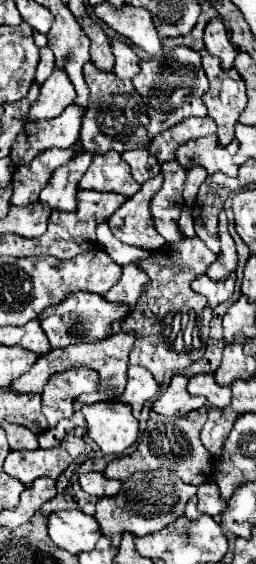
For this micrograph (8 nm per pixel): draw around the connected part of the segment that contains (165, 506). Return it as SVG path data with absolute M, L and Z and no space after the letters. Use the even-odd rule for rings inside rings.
M167 469L139 471L121 483L121 491L115 497L103 497L97 501L95 519L99 521L103 535L109 537L115 547L119 547L121 535L125 531L135 537L143 537L171 525L171 521L185 513L185 503L195 493L197 487L179 481L177 473L171 473Z

